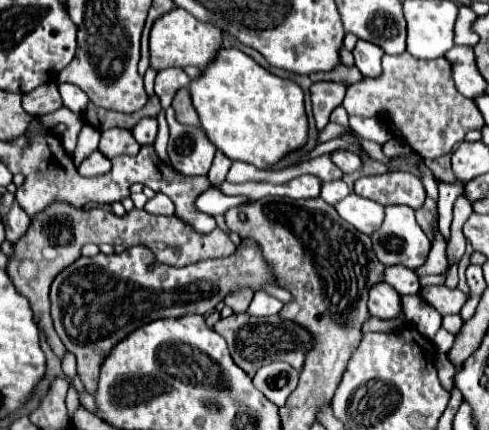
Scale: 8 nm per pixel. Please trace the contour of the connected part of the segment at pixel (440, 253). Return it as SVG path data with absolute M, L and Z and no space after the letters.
M434 228L434 246L432 246L432 252L430 252L426 264L416 268L416 274L418 276L439 275L444 268L446 268L446 244L444 244L438 228Z

